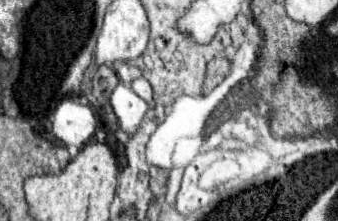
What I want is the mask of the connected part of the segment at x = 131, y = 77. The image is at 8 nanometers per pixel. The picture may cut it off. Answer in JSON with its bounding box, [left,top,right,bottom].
[113,61,141,83]

